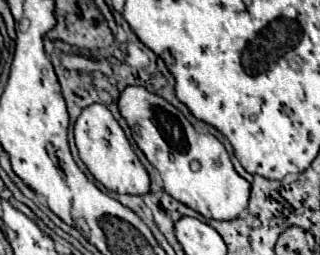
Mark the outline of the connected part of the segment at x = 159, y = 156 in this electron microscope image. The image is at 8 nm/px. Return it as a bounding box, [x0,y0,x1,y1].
[118,85,250,219]

